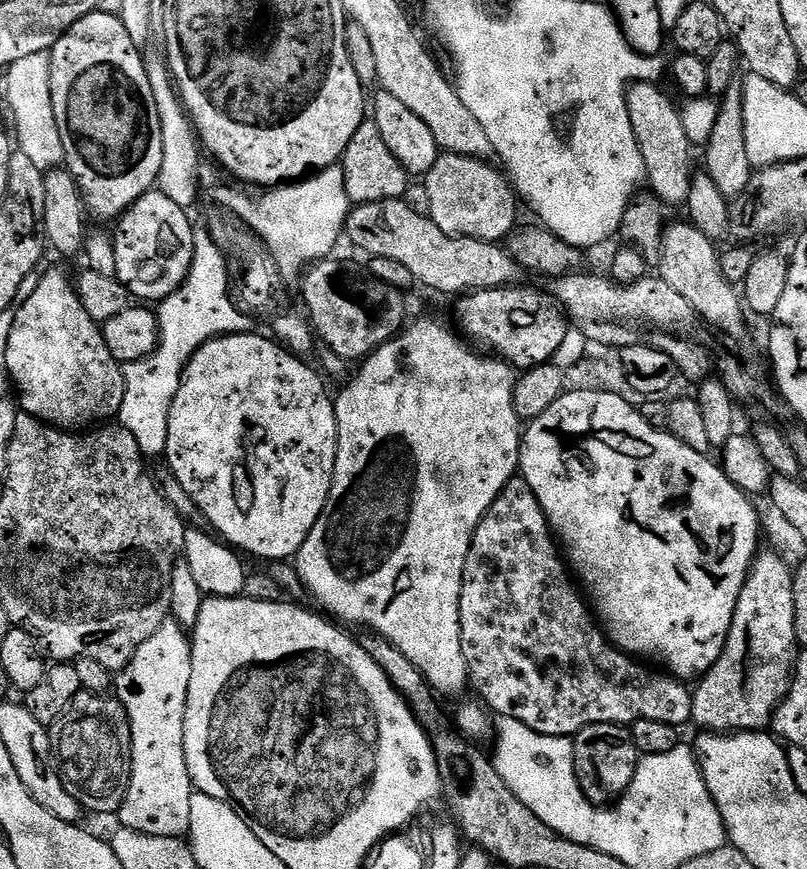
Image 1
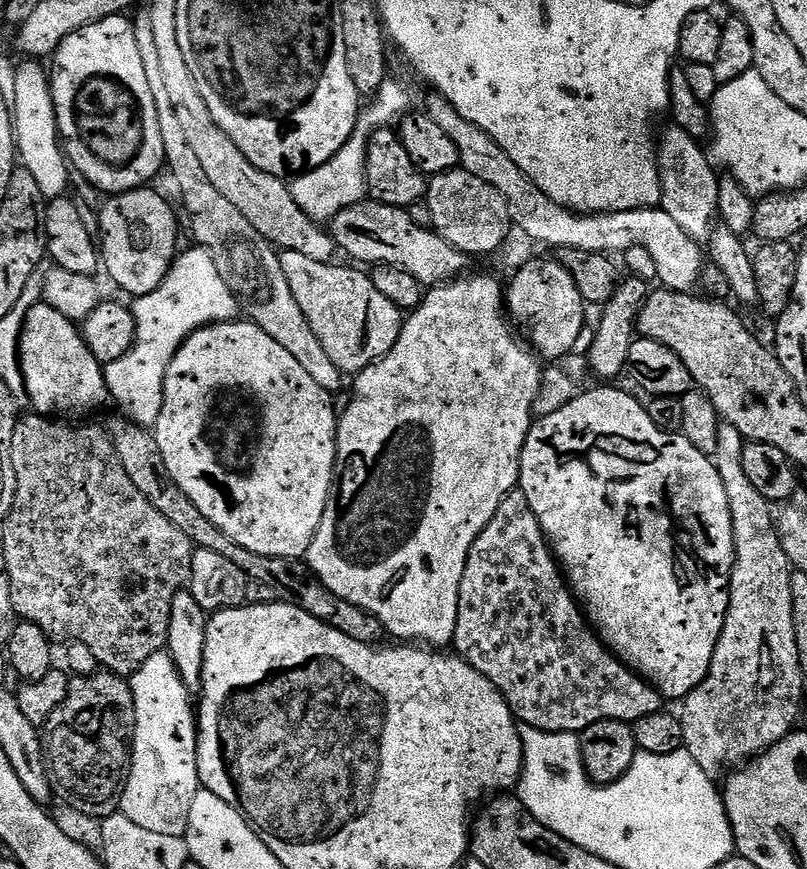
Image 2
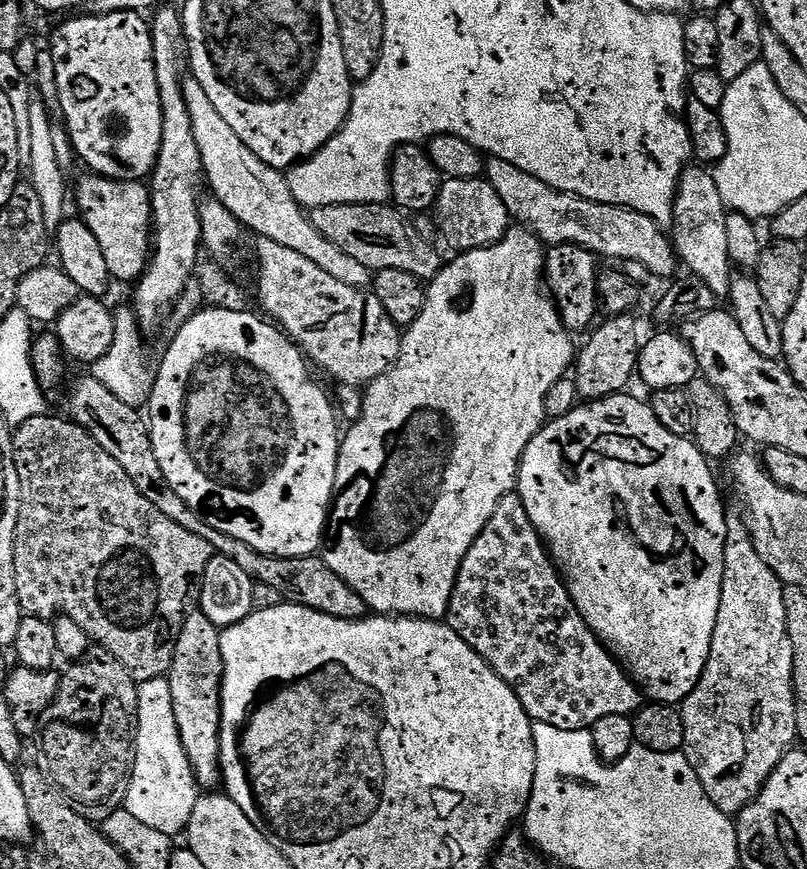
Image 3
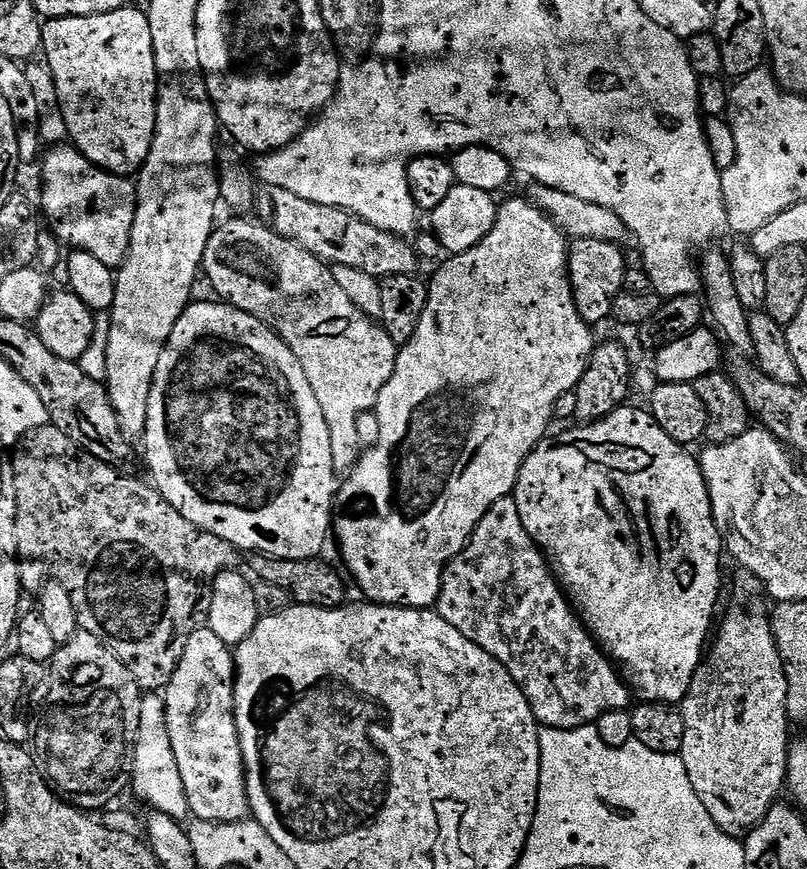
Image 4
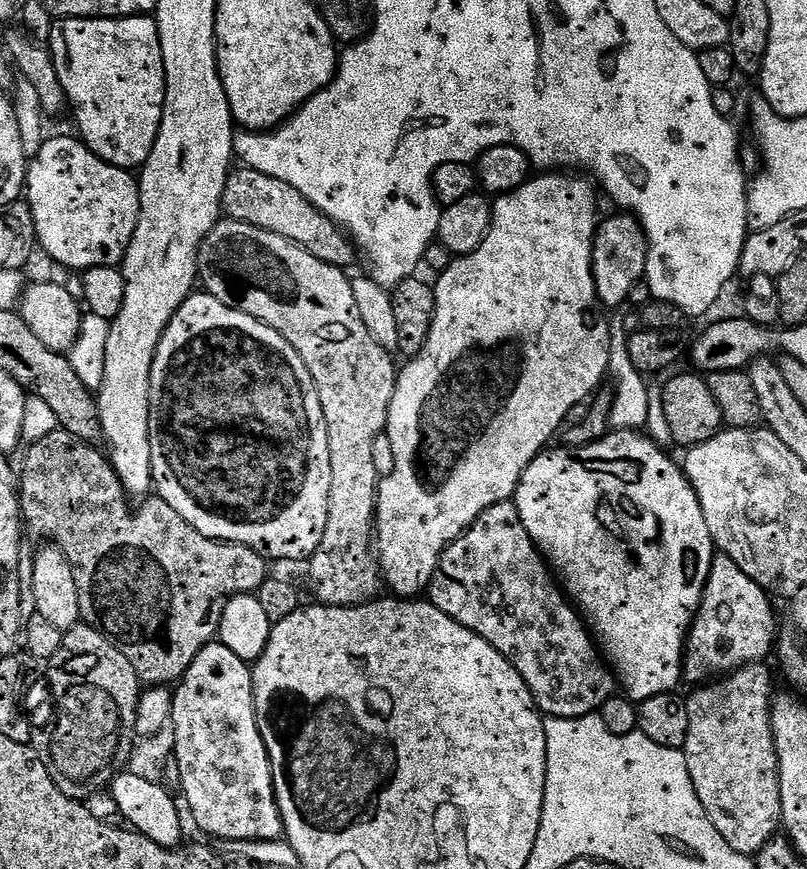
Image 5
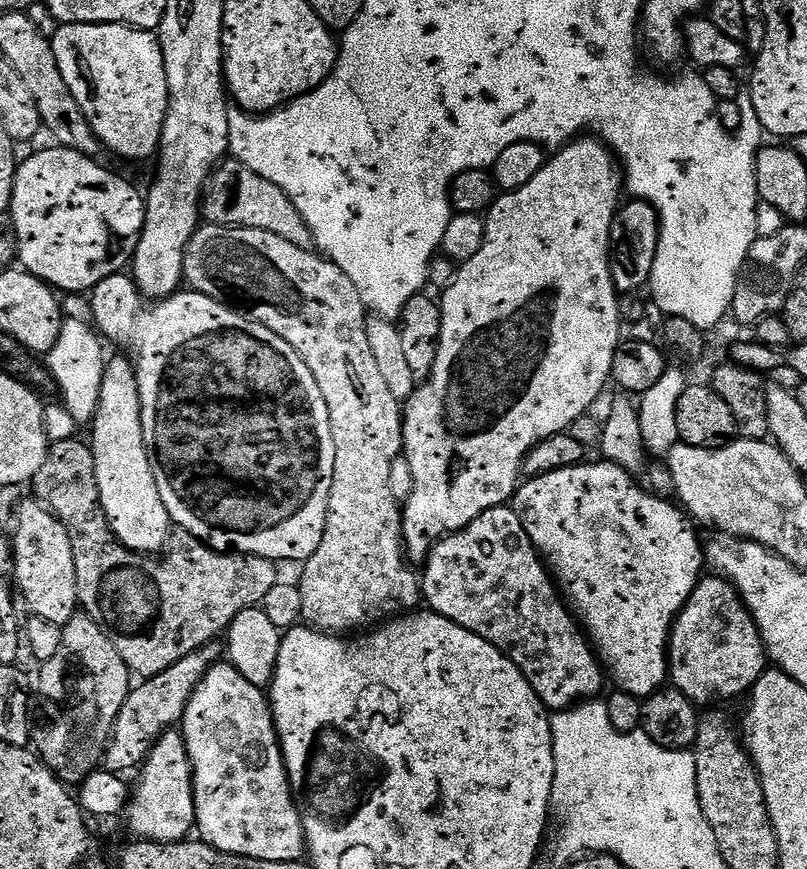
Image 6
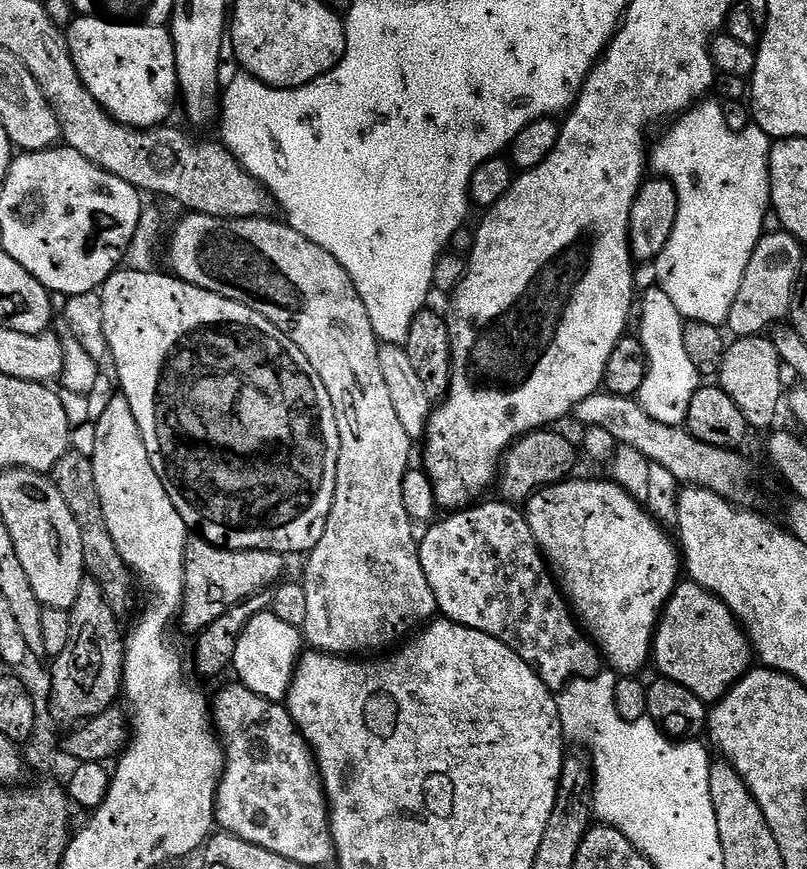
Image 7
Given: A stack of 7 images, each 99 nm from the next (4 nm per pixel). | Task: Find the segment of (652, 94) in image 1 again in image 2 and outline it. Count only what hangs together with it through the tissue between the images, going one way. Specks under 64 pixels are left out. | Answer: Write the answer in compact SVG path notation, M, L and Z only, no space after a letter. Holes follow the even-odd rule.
M669 126L658 136L658 167L660 169L660 203L690 238L697 242L707 241L717 223L719 210L718 194L721 177L717 169L707 161L701 141L695 140L685 130Z

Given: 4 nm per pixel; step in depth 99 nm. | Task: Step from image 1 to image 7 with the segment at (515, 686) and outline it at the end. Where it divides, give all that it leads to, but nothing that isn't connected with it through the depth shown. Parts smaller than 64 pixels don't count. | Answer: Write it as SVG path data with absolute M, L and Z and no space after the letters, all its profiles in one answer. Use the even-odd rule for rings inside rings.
M480 502L475 506L469 506L463 510L456 510L451 514L445 515L448 517L441 524L433 523L431 525L433 528L425 536L423 533L419 537L418 543L420 545L422 570L426 574L426 582L430 582L430 590L434 590L434 598L436 599L436 607L439 615L445 620L451 620L454 624L461 624L467 628L473 628L482 634L490 634L490 638L498 638L498 642L510 646L510 650L514 650L514 654L518 654L518 658L522 658L522 662L529 664L542 678L542 682L550 689L562 690L574 679L598 675L602 670L600 650L582 631L581 625L578 623L577 617L574 615L563 591L558 587L540 548L536 545L536 539L528 525L527 515L515 503L484 503Z

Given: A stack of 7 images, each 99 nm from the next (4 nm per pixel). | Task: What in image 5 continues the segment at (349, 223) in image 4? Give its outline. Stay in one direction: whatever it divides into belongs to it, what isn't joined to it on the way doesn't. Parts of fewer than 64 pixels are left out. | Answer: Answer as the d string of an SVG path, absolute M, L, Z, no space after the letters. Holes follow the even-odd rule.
M240 166L228 173L222 212L229 220L237 220L278 234L314 254L314 258L336 268L351 269L356 256L358 260L356 245L340 225L335 224L323 212L319 212L315 204L311 204L298 190L294 190L294 186L278 178L270 178L253 168Z

